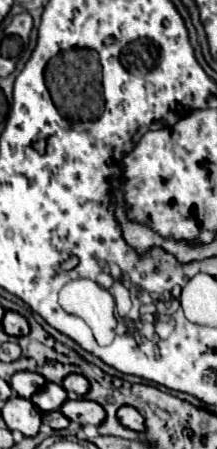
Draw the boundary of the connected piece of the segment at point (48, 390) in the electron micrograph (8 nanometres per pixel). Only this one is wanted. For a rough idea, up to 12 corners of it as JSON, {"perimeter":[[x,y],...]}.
{"perimeter":[[57,383],[45,385],[31,397],[43,413],[67,401]]}

